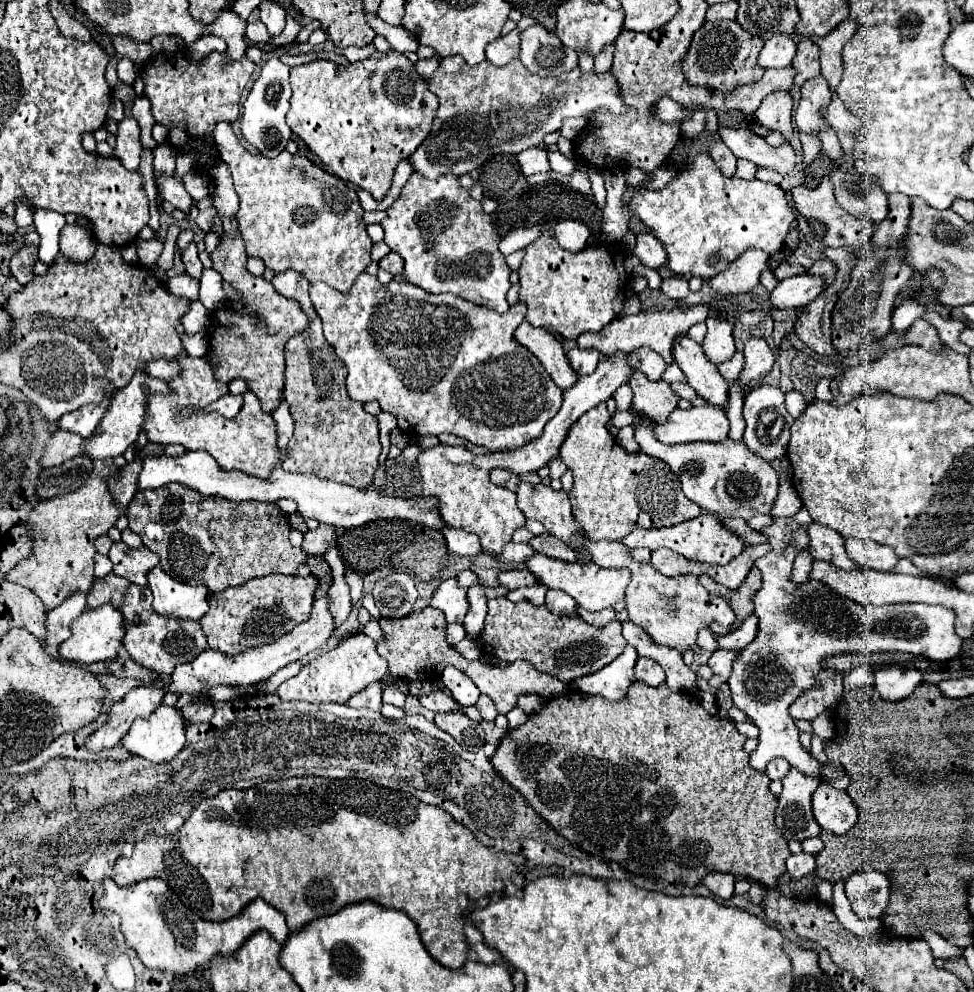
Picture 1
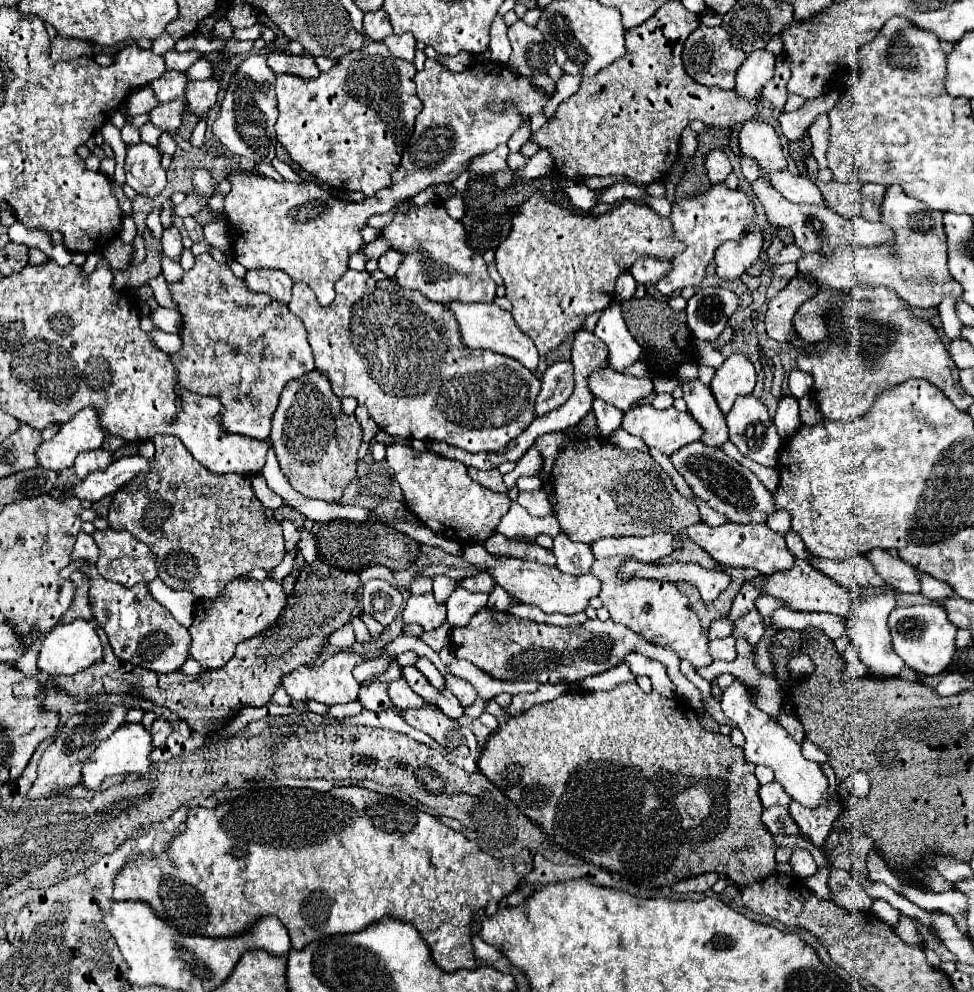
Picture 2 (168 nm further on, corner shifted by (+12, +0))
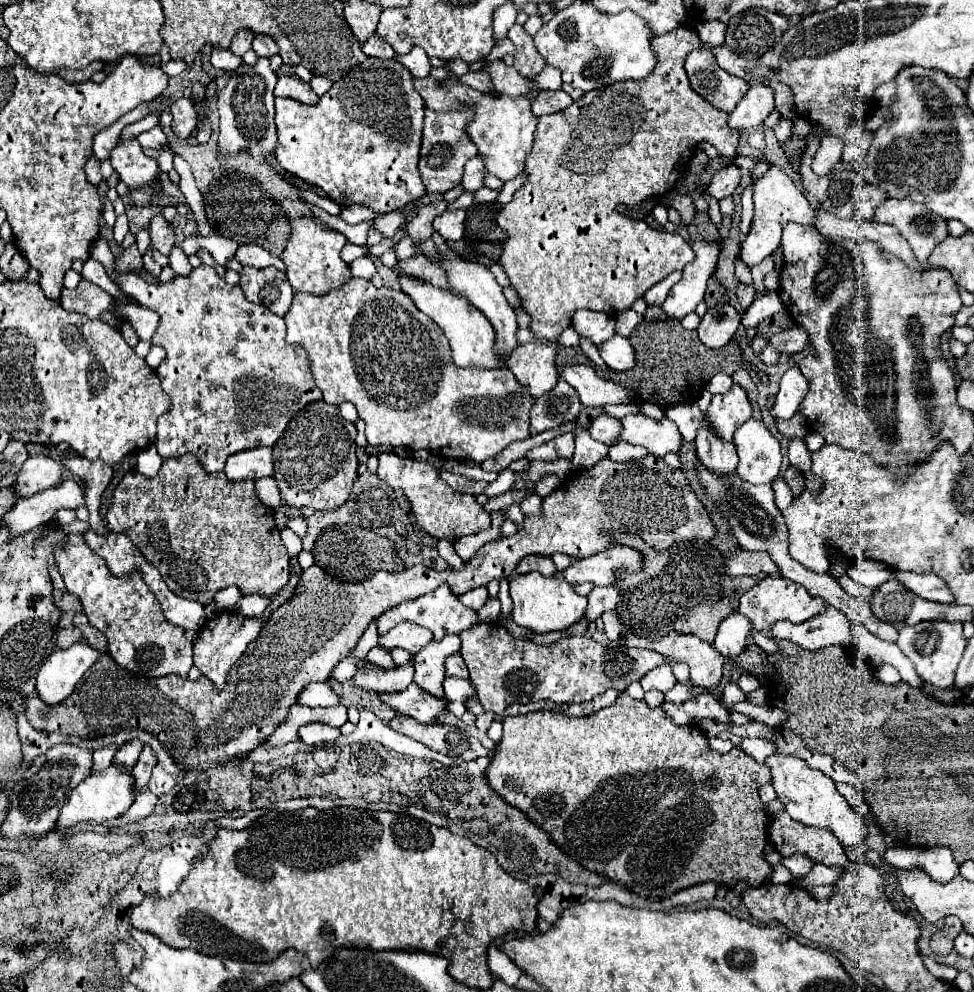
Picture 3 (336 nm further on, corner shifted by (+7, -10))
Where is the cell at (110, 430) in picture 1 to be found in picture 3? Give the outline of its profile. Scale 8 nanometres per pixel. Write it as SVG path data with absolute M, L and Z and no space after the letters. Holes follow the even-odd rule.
M31 456L17 474L11 486L19 498L29 498L41 490L53 488L61 482L61 462L51 456Z

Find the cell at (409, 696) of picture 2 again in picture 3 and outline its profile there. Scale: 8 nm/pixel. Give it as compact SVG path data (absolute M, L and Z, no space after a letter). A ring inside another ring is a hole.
M413 664L395 670L357 670L353 684L373 692L401 692L413 682Z

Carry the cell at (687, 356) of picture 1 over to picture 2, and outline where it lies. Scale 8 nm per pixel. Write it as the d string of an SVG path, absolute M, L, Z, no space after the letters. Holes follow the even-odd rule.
M696 378L682 384L682 392L684 392L682 398L688 404L688 412L704 428L702 442L720 448L728 440L728 428L710 388L702 384L700 378Z

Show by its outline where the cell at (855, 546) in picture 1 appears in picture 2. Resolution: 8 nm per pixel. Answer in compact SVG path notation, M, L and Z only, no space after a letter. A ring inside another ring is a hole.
M872 548L872 552L866 554L866 558L874 564L874 570L882 576L882 580L900 590L900 592L920 592L918 584L918 570L910 564L906 564L902 558L892 558L882 548Z

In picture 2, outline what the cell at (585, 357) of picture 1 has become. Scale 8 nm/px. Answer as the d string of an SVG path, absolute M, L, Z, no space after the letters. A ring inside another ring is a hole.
M558 360L548 366L542 376L542 390L536 400L536 416L560 408L574 390L574 368L570 360Z

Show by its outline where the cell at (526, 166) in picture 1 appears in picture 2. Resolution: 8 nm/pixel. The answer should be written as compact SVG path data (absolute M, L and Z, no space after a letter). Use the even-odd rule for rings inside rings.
M498 146L494 152L482 154L470 162L470 170L484 176L484 174L494 174L500 170L510 170L508 168L508 146Z

